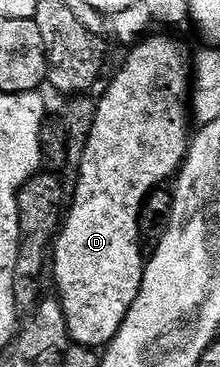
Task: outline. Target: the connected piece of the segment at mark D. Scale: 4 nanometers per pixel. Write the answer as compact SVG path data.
M151 37L140 40L138 43L130 46L131 54L123 61L123 66L115 73L115 78L107 85L107 90L103 93L103 98L98 98L95 106L95 118L93 119L93 127L91 134L87 140L87 145L81 150L83 157L79 161L79 182L75 185L75 198L70 198L69 209L71 205L71 214L66 214L65 220L62 222L61 228L58 230L57 236L53 241L53 253L55 249L55 285L59 302L63 304L63 321L67 324L69 335L77 343L81 343L86 349L96 351L102 350L111 344L111 341L117 335L117 331L121 327L121 323L125 319L125 315L131 310L131 304L137 299L139 288L143 282L143 271L145 268L145 257L141 252L139 244L139 212L145 204L147 198L152 192L160 188L164 184L163 180L174 178L179 170L183 168L183 159L187 155L189 148L189 132L187 133L187 121L189 125L189 113L185 108L185 101L179 98L179 72L183 68L188 68L189 53L183 50L183 45L179 41L174 41L171 37Z

